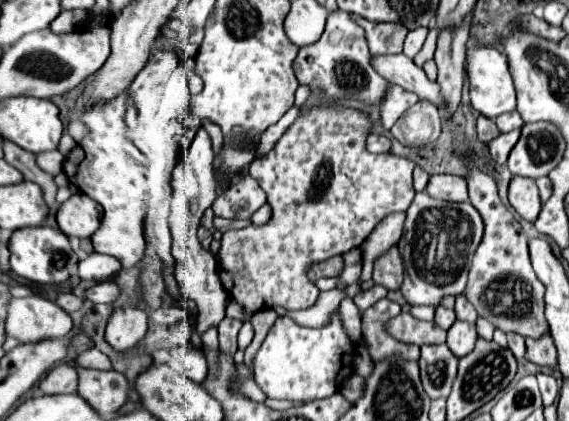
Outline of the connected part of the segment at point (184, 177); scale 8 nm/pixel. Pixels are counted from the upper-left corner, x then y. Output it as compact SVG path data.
M199 127L191 147L181 153L181 159L173 171L173 203L171 203L171 235L173 235L173 255L177 259L177 281L187 297L197 303L199 309L199 329L207 329L209 325L219 323L225 317L225 293L219 285L219 277L215 277L215 257L207 251L199 239L195 221L203 217L205 209L215 201L215 175L213 175L215 153L211 149L211 137L203 127Z

